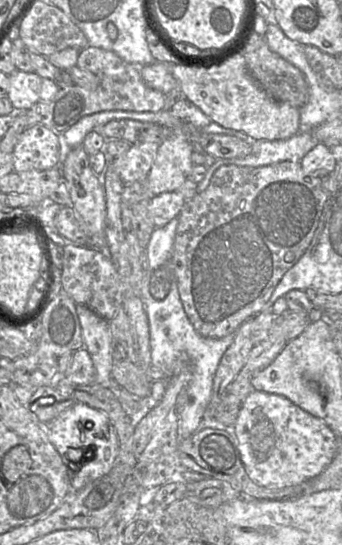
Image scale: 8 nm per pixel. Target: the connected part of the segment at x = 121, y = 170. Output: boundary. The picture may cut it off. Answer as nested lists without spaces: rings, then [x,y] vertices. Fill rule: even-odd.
[[[161,142],[132,143],[124,155],[111,162],[124,185],[147,178],[160,144]]]

